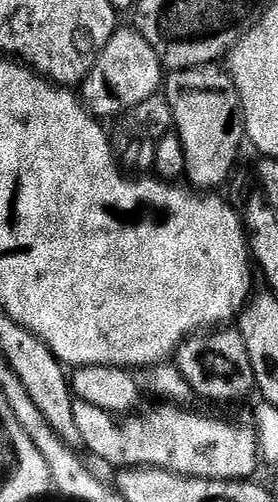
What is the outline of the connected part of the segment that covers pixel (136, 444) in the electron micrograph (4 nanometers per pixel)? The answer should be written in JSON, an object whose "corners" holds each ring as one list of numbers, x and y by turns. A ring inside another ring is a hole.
{"corners":[[75,400,76,426,80,429,82,448,92,455,99,456,106,464,115,464,115,469,159,468,174,472,178,476,195,476,197,480,241,480,245,481,260,465,258,433,253,427,242,424,229,424,218,416,205,416,202,412,189,412,186,406,174,402,158,402,147,412,126,414,115,418,111,413,100,410,83,400]]}

